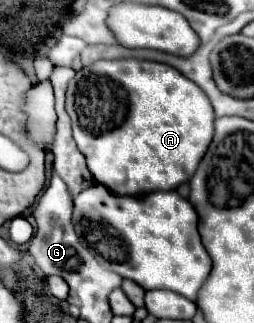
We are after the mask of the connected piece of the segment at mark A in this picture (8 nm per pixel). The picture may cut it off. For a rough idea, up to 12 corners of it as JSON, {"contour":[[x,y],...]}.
{"contour":[[100,60],[66,92],[94,180],[176,190],[214,136],[168,64]]}

